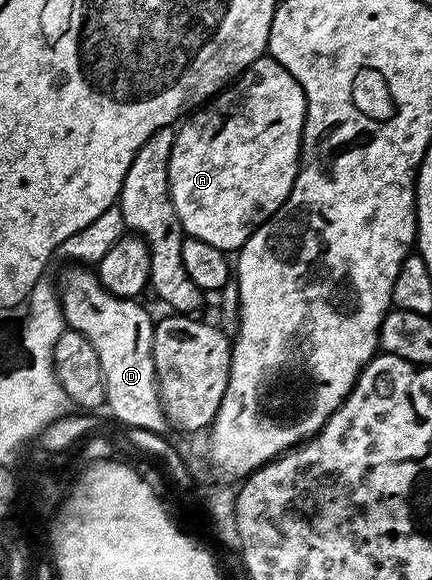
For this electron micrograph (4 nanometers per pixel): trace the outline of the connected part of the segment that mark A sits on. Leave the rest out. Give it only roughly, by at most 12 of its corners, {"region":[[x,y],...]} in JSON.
{"region":[[249,65],[179,124],[185,236],[225,253],[284,204],[304,90]]}

